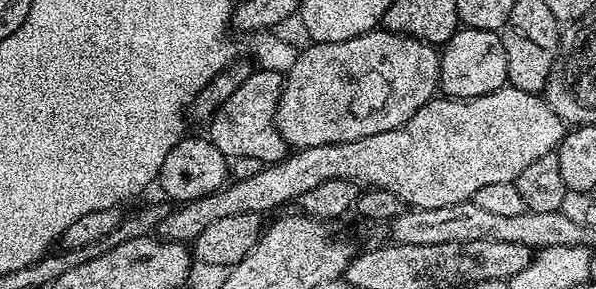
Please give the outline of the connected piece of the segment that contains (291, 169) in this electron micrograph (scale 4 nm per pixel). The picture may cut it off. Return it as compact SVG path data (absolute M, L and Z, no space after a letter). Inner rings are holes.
M506 85L483 97L434 97L424 103L402 127L387 129L387 133L375 133L371 137L346 143L315 145L294 150L286 154L280 163L262 166L255 177L233 179L221 190L207 197L174 206L174 211L166 210L165 216L159 221L156 234L166 243L189 245L199 237L199 233L203 233L203 229L207 229L214 221L219 221L219 217L235 217L252 211L273 211L284 203L292 204L303 193L307 193L307 189L315 189L315 185L323 185L323 181L332 179L347 179L350 183L364 185L366 188L390 190L405 205L419 209L439 209L439 205L467 203L472 200L475 192L483 189L483 185L516 181L519 173L523 173L523 169L527 169L531 161L539 161L539 157L554 154L566 134L567 125L554 113L551 105L540 94L532 95L523 89Z

